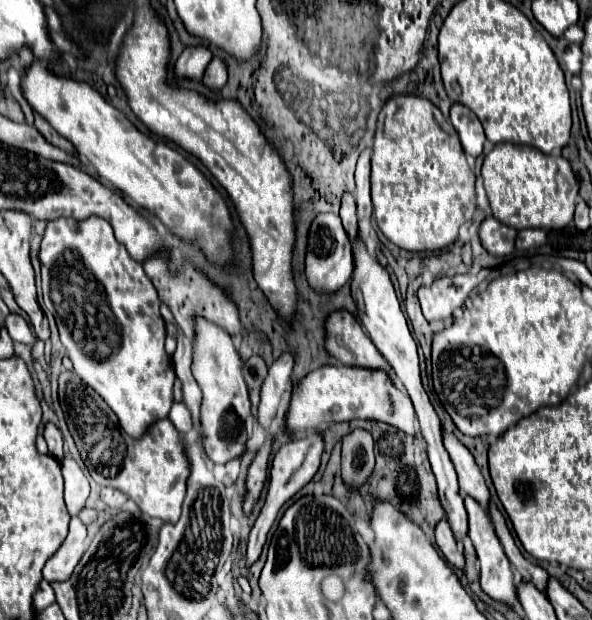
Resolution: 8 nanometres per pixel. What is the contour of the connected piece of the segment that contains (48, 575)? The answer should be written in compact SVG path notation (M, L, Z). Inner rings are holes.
M76 517L70 519L68 536L58 548L58 554L50 556L50 560L44 566L44 580L68 580L72 576L72 570L84 553L83 540L87 536L84 523Z

